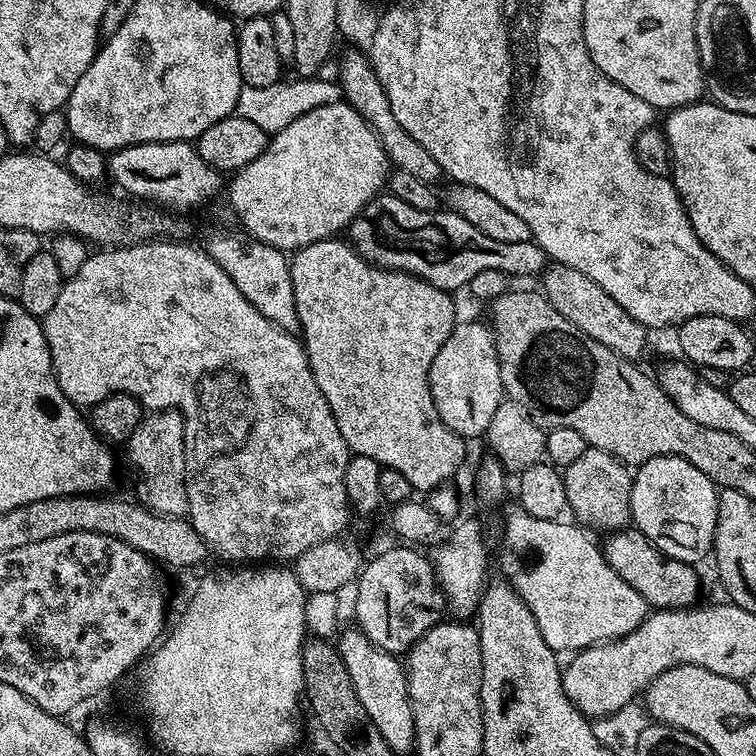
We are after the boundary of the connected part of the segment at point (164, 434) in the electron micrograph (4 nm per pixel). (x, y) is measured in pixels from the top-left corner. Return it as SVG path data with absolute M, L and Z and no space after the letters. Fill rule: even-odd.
M148 412L138 422L138 430L126 441L128 460L140 477L136 480L136 496L149 512L160 516L187 517L188 467L186 466L186 426L180 412Z

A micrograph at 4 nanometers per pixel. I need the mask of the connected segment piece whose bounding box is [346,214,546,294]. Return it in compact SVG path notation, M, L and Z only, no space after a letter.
M361 214L348 225L346 240L355 249L363 260L368 260L380 268L387 268L390 272L409 272L411 276L422 278L430 282L430 286L438 286L446 293L455 293L455 288L467 289L472 278L477 277L486 270L504 272L509 278L515 276L539 277L546 267L546 257L542 249L532 240L526 242L498 242L495 238L483 239L482 246L471 246L454 256L451 260L425 261L423 257L416 256L417 252L408 252L410 246L407 242L395 244L382 229L376 228L376 224L367 215Z

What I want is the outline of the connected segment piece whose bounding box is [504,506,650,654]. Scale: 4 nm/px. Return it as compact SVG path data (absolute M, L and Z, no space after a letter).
M519 506L513 508L513 512L504 520L504 532L508 535L508 548L513 558L520 563L520 581L515 581L514 587L520 593L522 602L526 602L542 638L546 640L546 646L550 646L552 652L575 654L593 644L618 640L633 632L650 615L646 598L642 598L634 586L614 574L610 562L606 562L601 545L595 544L583 527L575 523L564 524L563 519L534 518Z

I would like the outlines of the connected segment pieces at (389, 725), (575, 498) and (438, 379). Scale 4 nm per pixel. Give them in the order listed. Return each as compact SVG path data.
M346 628L339 633L338 651L346 666L346 674L350 674L350 682L354 682L354 694L358 694L358 702L362 702L366 714L370 714L370 722L378 726L378 734L386 738L393 753L411 753L416 746L416 727L414 710L408 697L408 673L405 665L401 661L399 664L395 655L374 646L374 642L370 642L370 638L366 638L366 634L359 628Z
M588 446L585 452L562 470L567 511L573 512L585 529L605 528L611 534L629 527L632 518L632 478L633 473L618 458Z
M468 320L465 324L464 321L457 323L450 338L442 342L442 350L434 354L434 362L430 362L428 381L430 394L434 398L434 410L438 410L438 418L442 418L442 422L450 430L454 430L454 434L465 438L483 437L495 410L506 400L502 386L502 370L496 353L496 336L491 327L487 323L479 324L476 320Z

